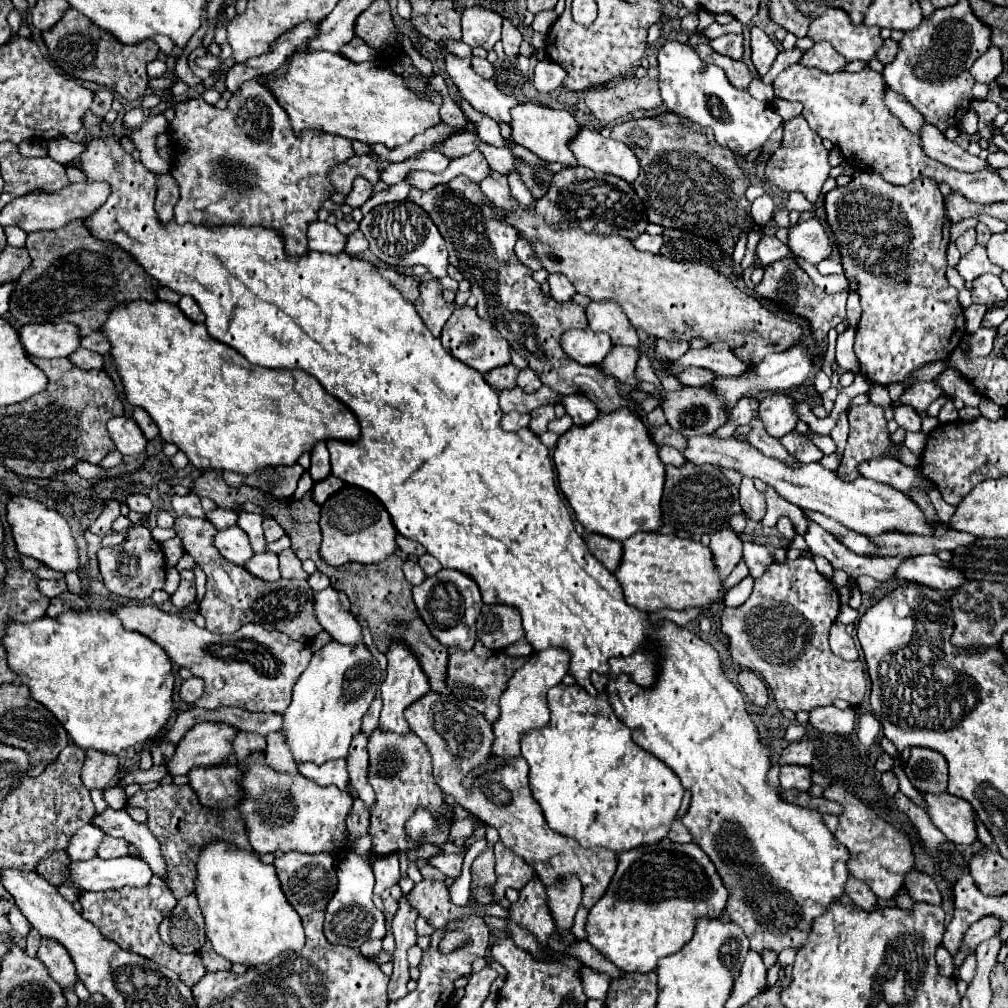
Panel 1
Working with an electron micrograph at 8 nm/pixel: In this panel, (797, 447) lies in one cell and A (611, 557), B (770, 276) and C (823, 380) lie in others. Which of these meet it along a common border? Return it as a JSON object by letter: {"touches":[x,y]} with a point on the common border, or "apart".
{"A":"apart","B":"apart","C":"apart"}

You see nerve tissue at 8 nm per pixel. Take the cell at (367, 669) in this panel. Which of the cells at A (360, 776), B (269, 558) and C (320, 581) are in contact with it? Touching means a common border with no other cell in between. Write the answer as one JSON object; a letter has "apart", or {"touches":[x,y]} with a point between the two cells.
{"A":{"touches":[351,744]},"B":"apart","C":"apart"}

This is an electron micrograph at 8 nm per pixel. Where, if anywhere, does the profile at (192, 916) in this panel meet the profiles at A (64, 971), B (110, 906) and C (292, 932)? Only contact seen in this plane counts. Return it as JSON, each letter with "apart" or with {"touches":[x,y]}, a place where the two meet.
{"A":"apart","B":{"touches":[168,943]},"C":{"touches":[201,914]}}

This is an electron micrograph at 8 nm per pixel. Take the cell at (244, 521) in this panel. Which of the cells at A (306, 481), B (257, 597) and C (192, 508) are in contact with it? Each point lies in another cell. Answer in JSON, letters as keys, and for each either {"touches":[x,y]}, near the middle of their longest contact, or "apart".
{"A":"apart","B":"apart","C":"apart"}

